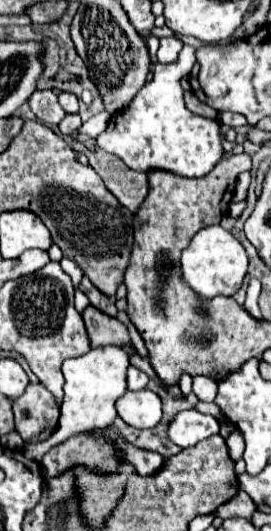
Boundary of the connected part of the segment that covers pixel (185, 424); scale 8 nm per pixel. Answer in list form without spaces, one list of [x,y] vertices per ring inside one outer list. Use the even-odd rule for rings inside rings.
[[[185,410],[173,418],[167,434],[177,446],[189,448],[213,434],[219,434],[219,420],[197,410]]]

